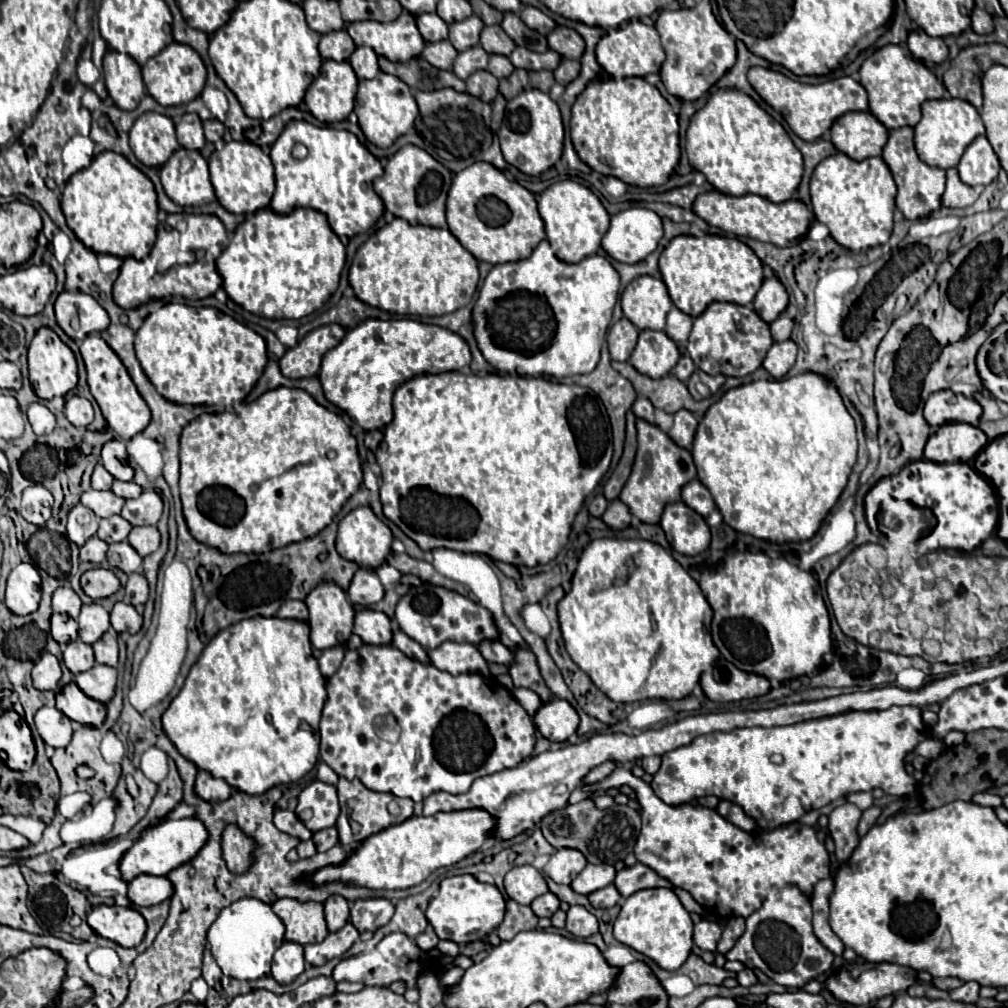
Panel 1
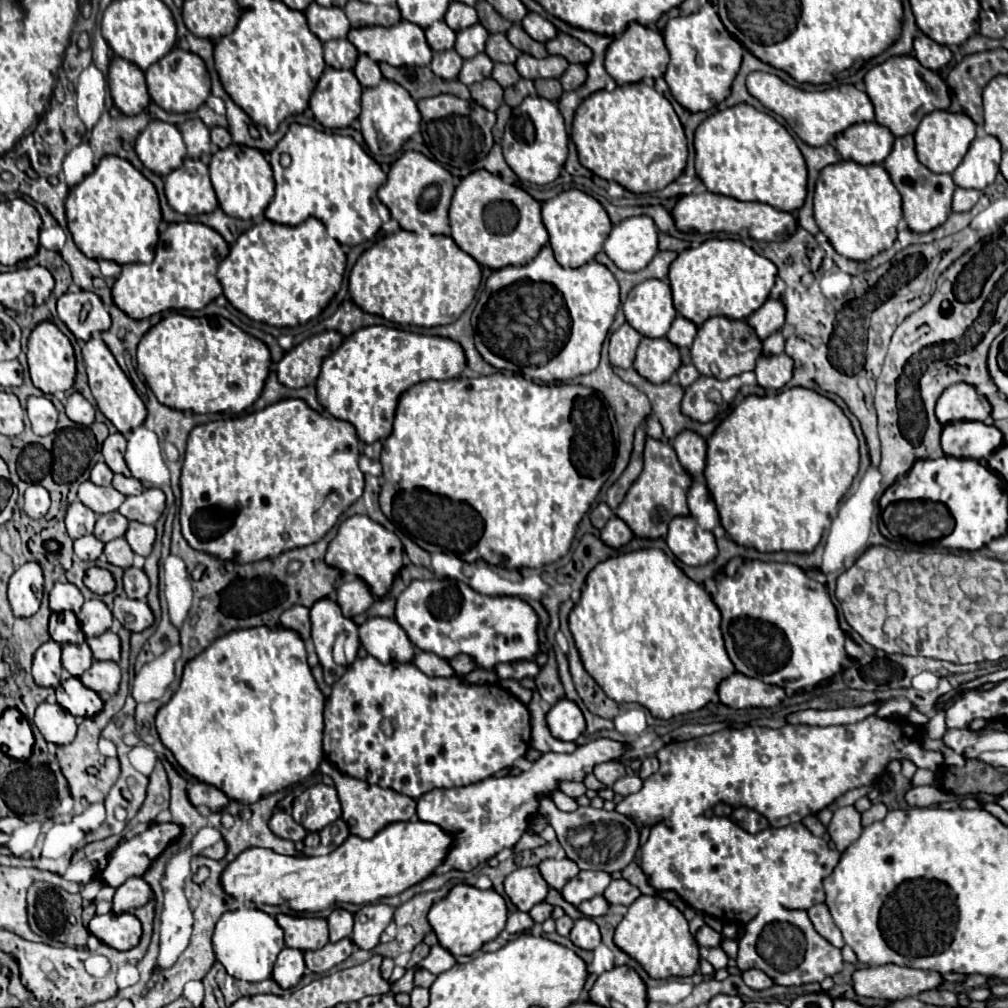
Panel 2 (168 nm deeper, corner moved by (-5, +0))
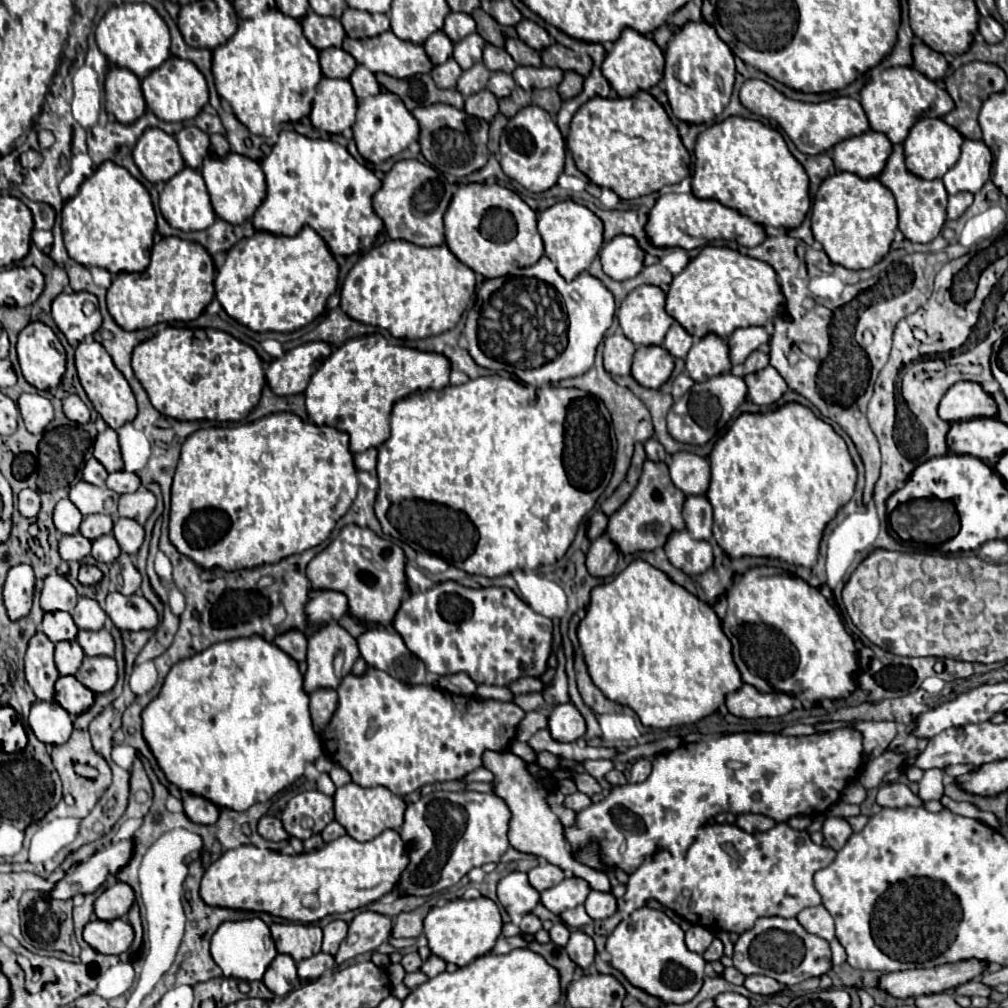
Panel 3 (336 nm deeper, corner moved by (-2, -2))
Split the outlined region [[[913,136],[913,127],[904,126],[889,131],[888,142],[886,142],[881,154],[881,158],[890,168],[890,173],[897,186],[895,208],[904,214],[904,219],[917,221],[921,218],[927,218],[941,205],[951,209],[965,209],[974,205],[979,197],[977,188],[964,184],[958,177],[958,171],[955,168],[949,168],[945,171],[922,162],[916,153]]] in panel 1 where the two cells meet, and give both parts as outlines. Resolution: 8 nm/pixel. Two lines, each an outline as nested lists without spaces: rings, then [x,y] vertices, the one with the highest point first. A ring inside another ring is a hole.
[[[904,126],[889,131],[888,142],[884,146],[881,158],[890,168],[890,173],[897,186],[895,208],[898,208],[904,214],[905,220],[917,221],[921,218],[927,218],[941,207],[942,195],[944,195],[947,181],[947,171],[928,166],[920,160],[918,153],[916,153],[913,136],[913,127]]]
[[[955,168],[947,170],[947,181],[941,205],[951,209],[965,209],[974,205],[978,197],[977,188],[964,184]]]

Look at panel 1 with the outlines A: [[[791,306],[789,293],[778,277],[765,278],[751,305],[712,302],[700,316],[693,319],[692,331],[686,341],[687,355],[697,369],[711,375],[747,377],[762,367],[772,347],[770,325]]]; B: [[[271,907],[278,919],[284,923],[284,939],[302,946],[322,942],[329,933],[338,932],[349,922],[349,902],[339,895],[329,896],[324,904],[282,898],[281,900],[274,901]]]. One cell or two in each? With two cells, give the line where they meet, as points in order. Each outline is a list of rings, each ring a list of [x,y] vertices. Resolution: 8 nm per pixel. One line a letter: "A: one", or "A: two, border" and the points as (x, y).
A: two, border (751, 304), (757, 314), (768, 325)
B: two, border (323, 904), (323, 914), (329, 932)

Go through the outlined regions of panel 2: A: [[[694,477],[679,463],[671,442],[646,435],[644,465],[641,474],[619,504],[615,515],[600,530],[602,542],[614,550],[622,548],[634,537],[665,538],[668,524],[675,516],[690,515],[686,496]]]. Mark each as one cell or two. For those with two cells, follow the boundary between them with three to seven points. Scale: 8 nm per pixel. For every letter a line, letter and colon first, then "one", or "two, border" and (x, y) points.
A: two, border (615, 515), (626, 524), (634, 536)

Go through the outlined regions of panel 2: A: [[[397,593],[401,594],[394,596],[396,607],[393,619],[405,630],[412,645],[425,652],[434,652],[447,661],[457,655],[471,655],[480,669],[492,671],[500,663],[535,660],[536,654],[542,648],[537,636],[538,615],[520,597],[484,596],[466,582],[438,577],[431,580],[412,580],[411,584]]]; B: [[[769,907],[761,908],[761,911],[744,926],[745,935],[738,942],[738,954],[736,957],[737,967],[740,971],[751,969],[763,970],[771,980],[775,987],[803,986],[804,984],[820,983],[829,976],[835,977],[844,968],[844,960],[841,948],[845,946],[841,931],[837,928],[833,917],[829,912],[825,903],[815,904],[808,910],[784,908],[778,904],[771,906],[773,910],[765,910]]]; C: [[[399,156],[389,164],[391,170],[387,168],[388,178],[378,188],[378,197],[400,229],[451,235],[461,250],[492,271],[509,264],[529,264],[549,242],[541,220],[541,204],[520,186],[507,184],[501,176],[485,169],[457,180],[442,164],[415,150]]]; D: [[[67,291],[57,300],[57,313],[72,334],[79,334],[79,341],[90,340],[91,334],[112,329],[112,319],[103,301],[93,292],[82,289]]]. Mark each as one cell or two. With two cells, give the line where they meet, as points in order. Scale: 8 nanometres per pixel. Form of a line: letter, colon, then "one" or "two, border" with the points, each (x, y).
A: one
B: two, border (808, 910), (808, 918), (812, 926), (832, 945), (840, 949)
C: two, border (458, 180), (446, 213), (450, 234)
D: one

